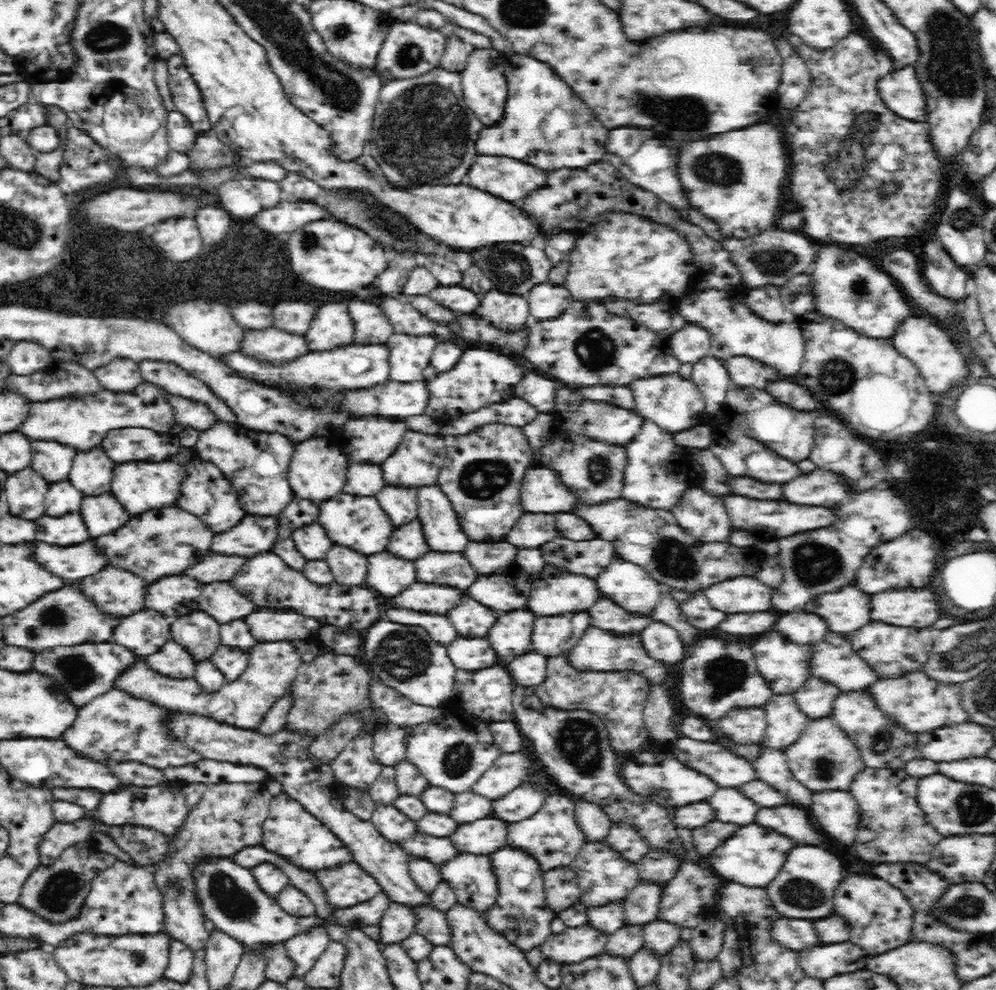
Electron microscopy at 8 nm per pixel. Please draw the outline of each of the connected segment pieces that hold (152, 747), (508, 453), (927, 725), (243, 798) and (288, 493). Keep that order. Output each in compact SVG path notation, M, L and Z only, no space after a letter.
M114 688L80 708L80 720L62 736L66 745L96 761L144 764L150 768L182 768L199 763L204 757L188 742L172 733L172 716L176 712L136 697L124 688Z
M486 424L468 434L449 439L447 463L443 464L436 483L450 499L460 526L468 538L474 542L492 542L504 538L524 514L520 504L523 480L526 479L529 468L539 465L541 463L536 461L523 427Z
M923 670L908 672L900 677L880 678L878 682L871 684L868 691L874 693L875 700L878 701L884 713L888 713L888 717L892 717L908 732L920 734L920 732L930 732L936 728L952 726L952 724L962 724L968 720L968 714L964 712L960 704L961 683L952 684L936 680Z
M221 783L208 785L202 799L189 812L183 825L174 834L178 836L176 841L180 845L176 852L166 863L156 864L149 867L153 872L155 883L162 889L164 895L164 914L165 930L171 939L179 940L184 943L192 952L204 950L209 941L210 934L204 927L205 915L203 907L199 904L194 882L192 880L193 866L201 857L230 857L234 858L236 854L246 846L256 846L261 844L263 837L263 824L268 818L270 806L270 794L264 786L245 787L242 784Z
M217 420L210 430L200 432L196 448L202 461L215 464L232 481L247 514L278 517L296 498L288 486L288 468L294 454L294 444L288 438Z

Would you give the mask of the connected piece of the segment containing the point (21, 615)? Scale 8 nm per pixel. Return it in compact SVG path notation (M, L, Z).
M68 582L54 592L44 594L44 596L35 600L32 604L28 604L28 608L24 608L24 610L14 612L12 616L8 616L8 618L12 618L12 624L6 624L4 622L4 638L12 646L22 646L22 648L34 650L36 653L41 653L42 651L56 647L84 644L84 642L103 643L112 640L115 630L118 628L123 617L115 613L102 612L102 608L91 599L91 596L86 598L84 594L86 593L83 592L82 587L80 585L72 585L72 582Z

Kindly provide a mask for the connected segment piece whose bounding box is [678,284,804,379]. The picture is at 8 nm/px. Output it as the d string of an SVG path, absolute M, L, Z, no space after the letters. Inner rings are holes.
M742 284L724 290L706 290L686 293L678 300L679 313L688 323L702 324L711 334L710 356L724 360L732 356L749 356L772 366L779 375L792 379L800 371L804 356L804 335L794 322L771 323L752 313L746 302L747 288Z

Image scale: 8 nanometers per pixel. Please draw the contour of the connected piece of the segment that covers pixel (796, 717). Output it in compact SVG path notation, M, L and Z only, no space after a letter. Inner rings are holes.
M775 693L763 706L768 720L766 734L760 746L785 750L800 738L810 717L800 710L793 693Z

